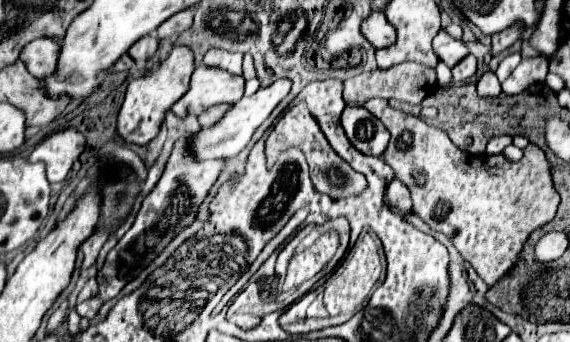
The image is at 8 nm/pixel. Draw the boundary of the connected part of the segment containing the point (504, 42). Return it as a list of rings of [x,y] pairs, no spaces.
[[[514,25],[514,27],[510,27],[510,29],[506,29],[506,31],[498,33],[498,35],[494,35],[492,37],[492,49],[490,49],[490,53],[498,55],[504,49],[508,49],[514,41],[518,41],[518,37],[522,35],[522,31],[524,31],[522,25]]]

